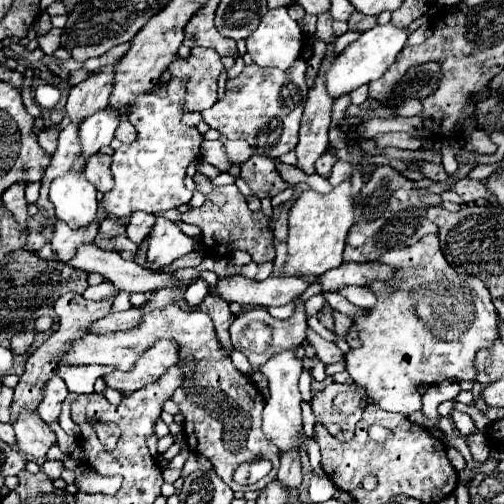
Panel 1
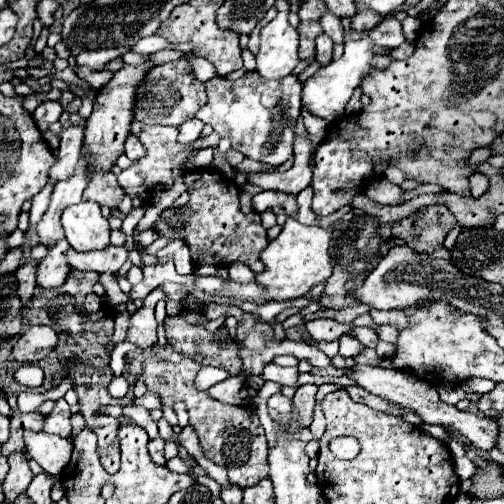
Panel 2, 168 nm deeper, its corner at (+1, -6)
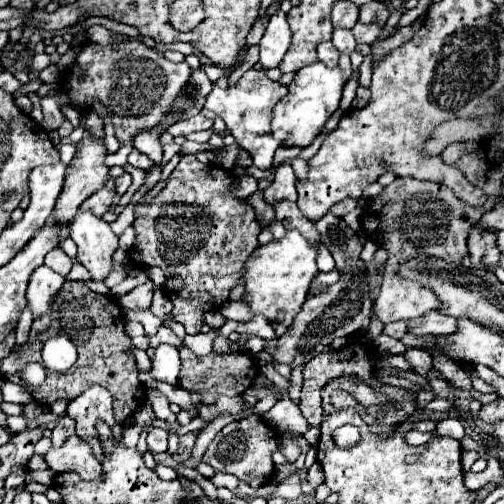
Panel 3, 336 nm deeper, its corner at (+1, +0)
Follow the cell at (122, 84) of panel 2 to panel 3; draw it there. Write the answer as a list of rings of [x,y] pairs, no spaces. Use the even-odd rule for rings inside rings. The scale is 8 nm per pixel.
[[[88,130],[84,132],[84,138],[76,144],[76,156],[74,160],[70,162],[68,170],[66,170],[66,180],[64,180],[64,190],[56,202],[56,210],[54,210],[54,216],[52,218],[60,218],[60,222],[64,222],[64,226],[70,222],[70,218],[76,214],[76,210],[80,208],[80,204],[92,196],[94,192],[98,192],[106,180],[108,180],[108,172],[110,168],[104,164],[108,156],[108,150],[104,144],[98,144],[98,138],[94,138]]]

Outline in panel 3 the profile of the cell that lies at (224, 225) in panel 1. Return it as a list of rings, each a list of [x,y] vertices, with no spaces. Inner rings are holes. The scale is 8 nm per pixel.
[[[182,156],[180,164],[168,178],[166,188],[148,204],[136,206],[136,242],[130,248],[130,258],[134,264],[160,266],[166,274],[166,296],[174,304],[174,320],[184,324],[188,334],[198,334],[204,324],[204,314],[208,310],[222,308],[228,302],[228,294],[242,278],[246,260],[258,246],[260,222],[250,204],[238,200],[232,194],[234,176],[220,164],[202,164],[196,156]]]

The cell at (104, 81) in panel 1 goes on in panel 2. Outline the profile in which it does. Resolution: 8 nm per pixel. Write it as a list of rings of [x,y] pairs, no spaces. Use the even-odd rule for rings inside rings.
[[[70,126],[60,134],[58,162],[48,172],[50,174],[48,178],[52,180],[52,184],[58,184],[60,180],[68,180],[68,176],[72,176],[82,152],[82,140],[84,140],[82,126]]]

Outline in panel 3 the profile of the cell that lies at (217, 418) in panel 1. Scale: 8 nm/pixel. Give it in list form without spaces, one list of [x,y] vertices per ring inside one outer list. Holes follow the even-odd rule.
[[[250,414],[238,422],[232,422],[232,424],[226,424],[216,436],[214,440],[210,442],[208,450],[204,452],[204,462],[210,464],[214,470],[220,470],[220,472],[228,472],[228,474],[234,474],[236,478],[248,482],[250,486],[258,488],[258,486],[264,486],[272,472],[274,472],[274,462],[270,458],[270,454],[278,448],[276,444],[276,436],[272,432],[270,426],[264,426],[264,422],[260,420],[260,416],[256,414]]]

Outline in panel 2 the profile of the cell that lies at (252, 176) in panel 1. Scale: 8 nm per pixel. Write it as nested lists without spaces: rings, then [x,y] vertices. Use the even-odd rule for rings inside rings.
[[[264,190],[260,194],[256,194],[252,198],[254,202],[254,210],[258,214],[266,212],[266,210],[272,210],[272,212],[282,212],[290,218],[296,218],[296,212],[298,212],[298,206],[296,206],[296,196],[290,196],[290,194],[284,194],[284,192],[272,192],[272,190]]]

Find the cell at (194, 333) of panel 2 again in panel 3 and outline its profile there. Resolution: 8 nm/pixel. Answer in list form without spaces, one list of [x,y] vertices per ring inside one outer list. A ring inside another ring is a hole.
[[[180,346],[180,358],[182,358],[182,370],[180,370],[180,386],[188,392],[192,390],[202,390],[204,404],[212,404],[216,400],[218,394],[224,396],[240,396],[244,394],[246,388],[250,388],[254,384],[254,378],[258,376],[256,372],[256,362],[252,360],[252,356],[242,354],[242,352],[232,352],[232,354],[218,354],[218,352],[210,352],[208,356],[196,356],[192,350],[188,350],[186,346]]]

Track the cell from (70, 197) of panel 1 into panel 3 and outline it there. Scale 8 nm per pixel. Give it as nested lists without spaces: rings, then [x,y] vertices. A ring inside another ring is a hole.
[[[78,210],[68,222],[70,238],[78,246],[78,260],[88,268],[92,280],[104,280],[110,274],[112,254],[118,248],[118,236],[110,224],[94,216],[90,210]]]

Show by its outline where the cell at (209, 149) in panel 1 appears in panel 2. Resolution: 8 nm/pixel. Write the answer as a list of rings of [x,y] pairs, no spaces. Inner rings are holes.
[[[296,136],[294,140],[294,166],[286,172],[246,172],[250,176],[250,184],[258,184],[264,190],[276,190],[276,192],[288,192],[288,194],[298,194],[304,190],[310,180],[312,180],[312,170],[308,166],[310,160],[310,136],[300,138]]]

